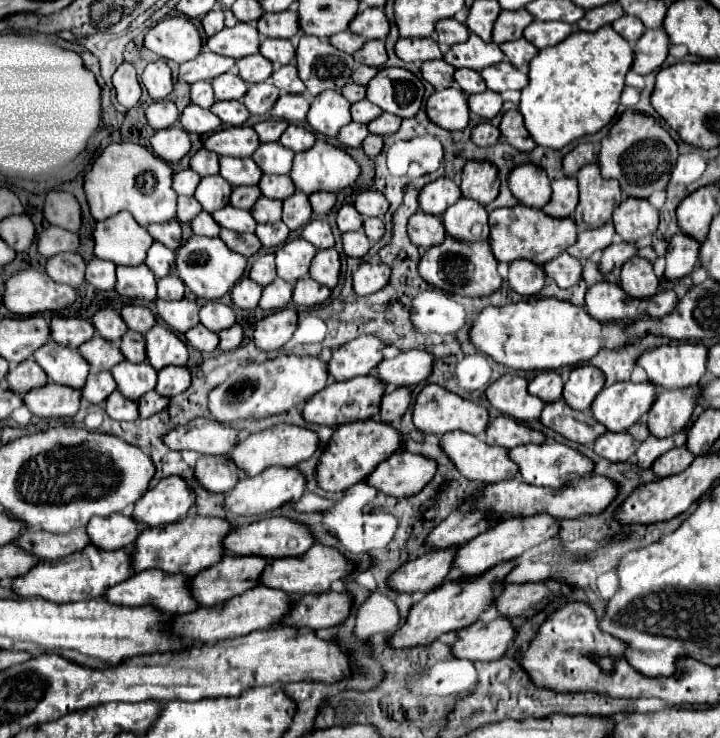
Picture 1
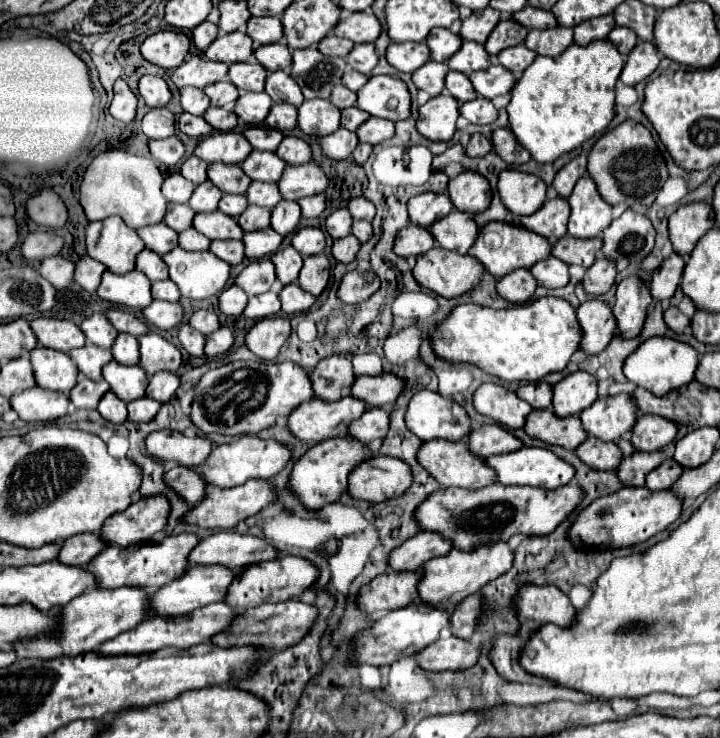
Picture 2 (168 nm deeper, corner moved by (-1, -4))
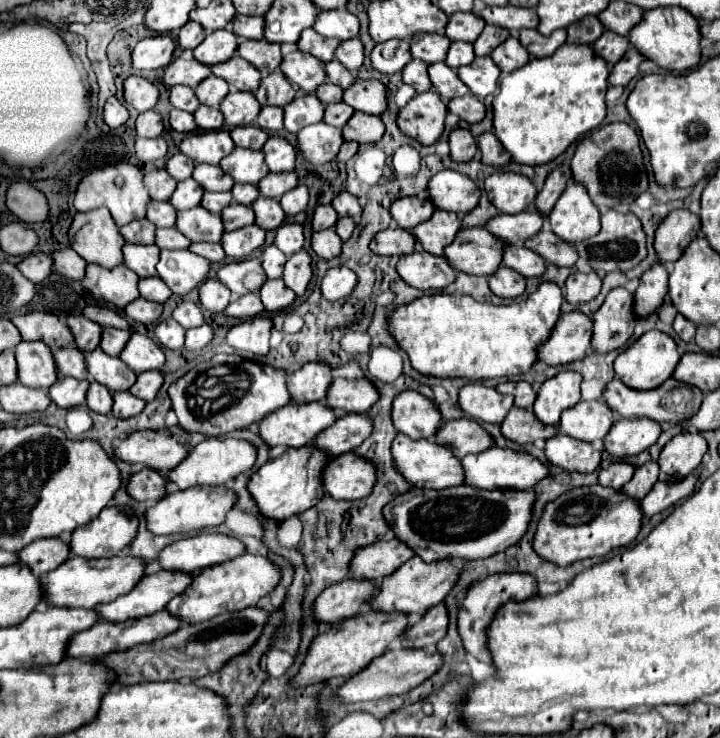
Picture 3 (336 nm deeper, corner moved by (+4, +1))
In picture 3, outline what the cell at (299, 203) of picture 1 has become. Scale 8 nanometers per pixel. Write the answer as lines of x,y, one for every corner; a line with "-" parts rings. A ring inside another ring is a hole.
258,197
254,203
252,203
252,209
254,209
254,215
256,215
256,225
258,227
264,227
266,231
270,229
278,229
284,221
284,211
280,207
280,203
276,199
264,199
264,197

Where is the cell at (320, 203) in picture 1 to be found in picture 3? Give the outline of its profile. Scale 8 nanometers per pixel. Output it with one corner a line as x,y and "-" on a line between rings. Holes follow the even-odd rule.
298,185
280,197
280,207
284,209
286,215
298,215
306,209
306,205
308,205
308,189
304,185

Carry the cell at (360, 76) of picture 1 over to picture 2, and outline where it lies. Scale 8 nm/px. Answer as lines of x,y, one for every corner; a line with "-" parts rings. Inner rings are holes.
351,70
351,72
345,72
343,74
343,78
341,78
341,84
343,86
347,86
349,90
353,90
353,92
357,92
365,82
369,80
369,76
365,76
365,74
361,74
361,72
355,72
355,70

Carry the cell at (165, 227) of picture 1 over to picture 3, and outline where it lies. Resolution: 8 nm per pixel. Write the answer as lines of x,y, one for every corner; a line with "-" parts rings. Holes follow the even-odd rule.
138,219
138,221
132,221
124,227
120,227
120,233
126,241
142,243
142,245
154,243
154,231
156,231
156,227
148,219

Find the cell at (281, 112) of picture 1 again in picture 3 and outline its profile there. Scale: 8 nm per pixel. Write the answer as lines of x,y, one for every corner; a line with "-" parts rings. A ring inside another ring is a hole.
262,107
256,125
268,133
278,133
282,129
282,119
284,119
282,107

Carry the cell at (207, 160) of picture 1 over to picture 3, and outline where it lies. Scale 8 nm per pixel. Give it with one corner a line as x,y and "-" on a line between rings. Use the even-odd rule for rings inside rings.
176,153
176,155
172,155
172,157
166,161
166,171
168,171
176,181
184,181
184,179
192,177
194,161
188,159
188,157
182,155
182,153

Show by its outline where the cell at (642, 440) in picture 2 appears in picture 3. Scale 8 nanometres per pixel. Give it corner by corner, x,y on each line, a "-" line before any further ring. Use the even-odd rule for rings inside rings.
618,419
604,437
604,451
616,459
638,455
656,443
662,429
652,419

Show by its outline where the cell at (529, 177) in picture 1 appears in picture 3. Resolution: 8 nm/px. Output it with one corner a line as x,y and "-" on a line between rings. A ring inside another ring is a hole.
510,171
492,173
486,179
484,189
490,203
500,213
508,215
528,209
536,199
536,187
532,185
532,181
528,181
528,177
520,173
510,173

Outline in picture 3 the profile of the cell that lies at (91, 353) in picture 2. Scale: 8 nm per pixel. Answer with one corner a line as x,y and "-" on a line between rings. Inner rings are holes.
74,345
56,349
56,351
52,351
52,355
56,359
58,375
74,377
74,379
86,379
88,377
86,363
84,363
84,353
78,351

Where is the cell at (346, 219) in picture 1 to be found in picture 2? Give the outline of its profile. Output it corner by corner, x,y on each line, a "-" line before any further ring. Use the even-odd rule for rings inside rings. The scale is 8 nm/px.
339,208
335,210
327,222
327,232
333,236
333,238
343,238
347,234
351,234
351,226
353,226
353,218
349,216
349,210
347,208

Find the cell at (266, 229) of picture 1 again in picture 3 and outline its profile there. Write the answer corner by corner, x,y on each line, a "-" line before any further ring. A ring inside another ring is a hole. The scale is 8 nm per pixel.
248,225
230,233
224,233
220,239
220,245
224,245
224,253
232,259
246,259
252,255
252,251
260,249
264,243
266,231
258,225

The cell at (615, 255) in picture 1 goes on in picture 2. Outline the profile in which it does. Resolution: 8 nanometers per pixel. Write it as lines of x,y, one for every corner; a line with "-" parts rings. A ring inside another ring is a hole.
599,256
583,276
585,292
591,296
605,294
615,284
615,276
617,276
617,264
613,264
613,260
605,260
605,256

